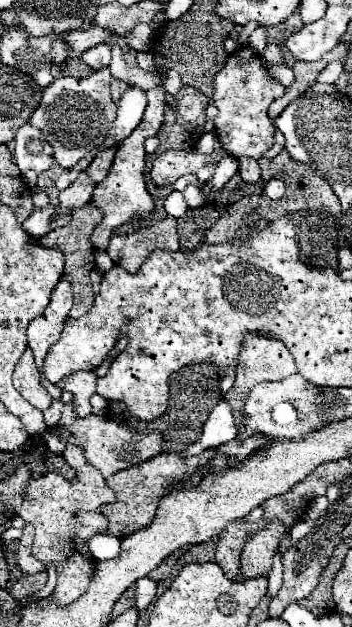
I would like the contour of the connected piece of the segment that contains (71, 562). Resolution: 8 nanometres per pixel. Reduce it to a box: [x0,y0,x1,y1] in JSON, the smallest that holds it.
[17,445,116,603]

